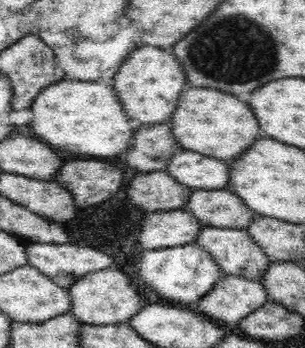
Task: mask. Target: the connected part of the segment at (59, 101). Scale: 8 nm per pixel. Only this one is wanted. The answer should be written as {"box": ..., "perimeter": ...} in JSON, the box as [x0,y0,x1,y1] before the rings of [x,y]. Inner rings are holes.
{"box":[28,80,137,159],"perimeter":[[[58,80],[43,87],[29,109],[34,117],[28,127],[34,131],[34,137],[60,151],[91,155],[95,159],[124,154],[137,125],[126,115],[110,83],[102,81]]]}

